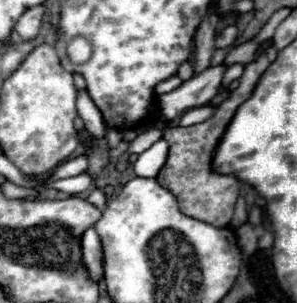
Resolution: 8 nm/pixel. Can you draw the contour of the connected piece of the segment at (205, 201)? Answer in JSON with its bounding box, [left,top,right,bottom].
[157,45,277,227]

